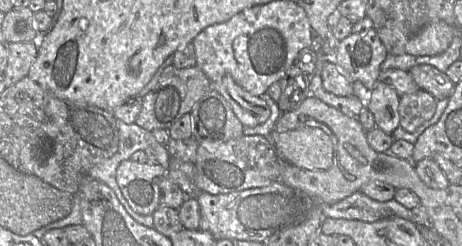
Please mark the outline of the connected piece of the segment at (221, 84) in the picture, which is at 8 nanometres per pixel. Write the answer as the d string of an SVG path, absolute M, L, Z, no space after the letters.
M230 75L211 81L211 89L225 98L235 115L246 127L264 123L271 114L269 105L260 96L254 96L246 91Z

